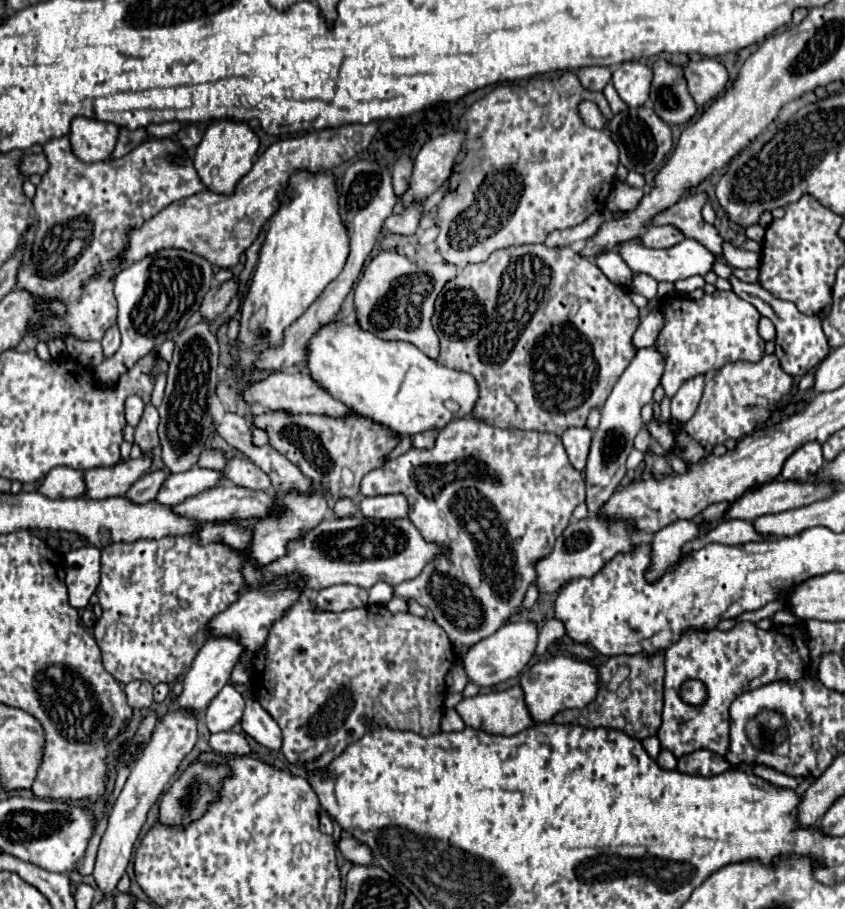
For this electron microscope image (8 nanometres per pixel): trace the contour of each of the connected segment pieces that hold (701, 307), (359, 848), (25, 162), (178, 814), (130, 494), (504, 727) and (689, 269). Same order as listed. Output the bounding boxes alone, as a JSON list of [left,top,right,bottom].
[[654,290,764,398],[338,838,372,864],[20,152,48,176],[158,760,230,826],[126,470,166,504],[460,686,534,736],[620,240,716,282]]

